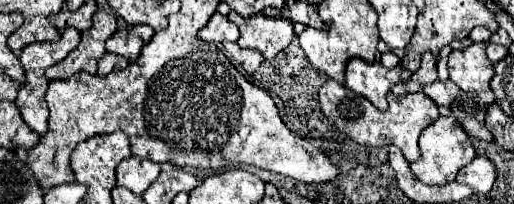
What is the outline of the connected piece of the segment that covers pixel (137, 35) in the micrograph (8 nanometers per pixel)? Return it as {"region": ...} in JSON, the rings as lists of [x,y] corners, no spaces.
{"region":[[[147,24],[141,26],[125,26],[117,30],[109,40],[107,40],[107,52],[125,56],[129,62],[135,62],[143,50],[143,46],[151,40],[155,30]]]}

